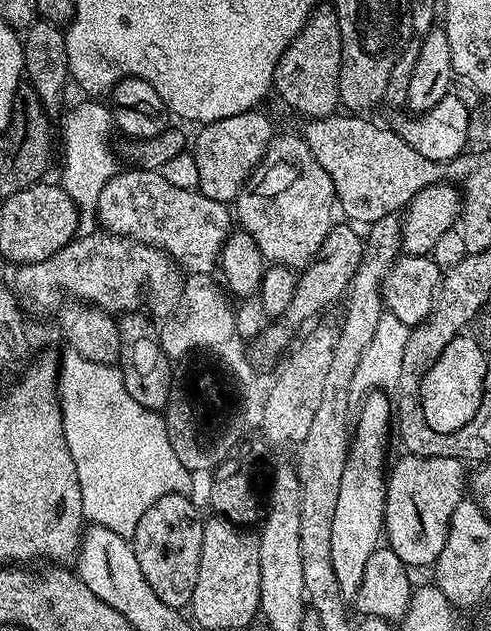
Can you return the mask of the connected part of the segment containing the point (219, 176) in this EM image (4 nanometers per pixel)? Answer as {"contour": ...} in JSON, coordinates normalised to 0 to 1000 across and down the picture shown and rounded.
{"contour":[[[525,173],[501,174],[483,184],[458,184],[458,190],[424,193],[399,219],[393,219],[393,242],[401,254],[401,285],[405,306],[464,323],[477,322],[503,288],[503,281],[527,263],[540,247],[552,220],[562,217],[564,206]]]}

